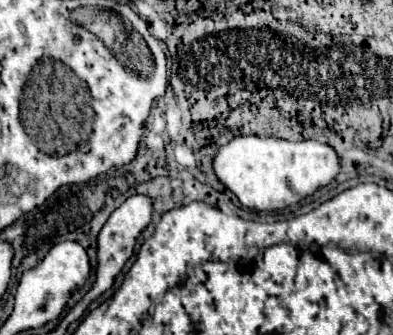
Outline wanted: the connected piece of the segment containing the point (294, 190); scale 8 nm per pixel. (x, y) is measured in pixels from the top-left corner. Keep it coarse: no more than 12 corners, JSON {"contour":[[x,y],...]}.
{"contour":[[238,135],[212,171],[278,211],[338,175],[326,143]]}

